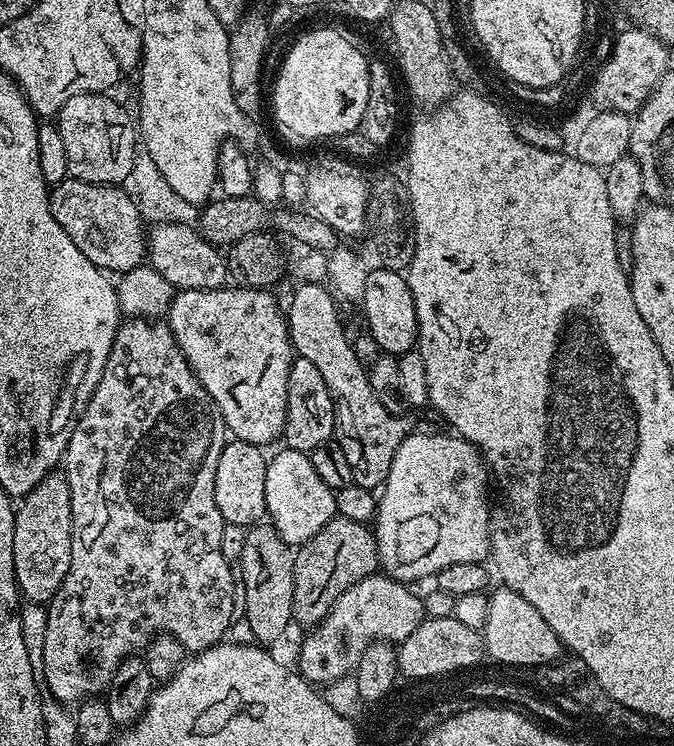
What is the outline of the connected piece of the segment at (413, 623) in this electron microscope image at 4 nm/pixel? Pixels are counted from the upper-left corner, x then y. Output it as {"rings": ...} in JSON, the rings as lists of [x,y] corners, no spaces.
{"rings":[[[383,574],[362,578],[326,614],[321,624],[300,644],[300,664],[298,671],[309,684],[327,686],[356,671],[356,664],[368,647],[384,640],[404,641],[416,631],[426,617],[424,601],[411,592],[407,583],[393,580]]]}

